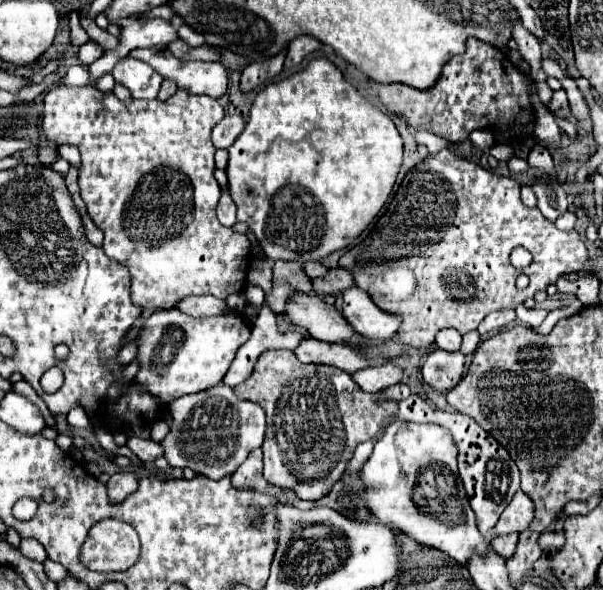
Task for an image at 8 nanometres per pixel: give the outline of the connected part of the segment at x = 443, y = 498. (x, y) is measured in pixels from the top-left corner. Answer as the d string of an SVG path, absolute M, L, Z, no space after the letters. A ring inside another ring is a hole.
M393 421L385 429L383 437L375 441L373 453L363 463L359 479L365 485L363 499L365 499L367 509L371 511L371 517L379 519L385 525L391 525L393 529L401 531L405 537L409 537L425 547L439 549L459 563L465 563L467 557L473 553L483 555L489 549L489 541L477 531L475 513L469 505L463 483L459 481L457 447L453 445L449 431L443 429L441 425Z

